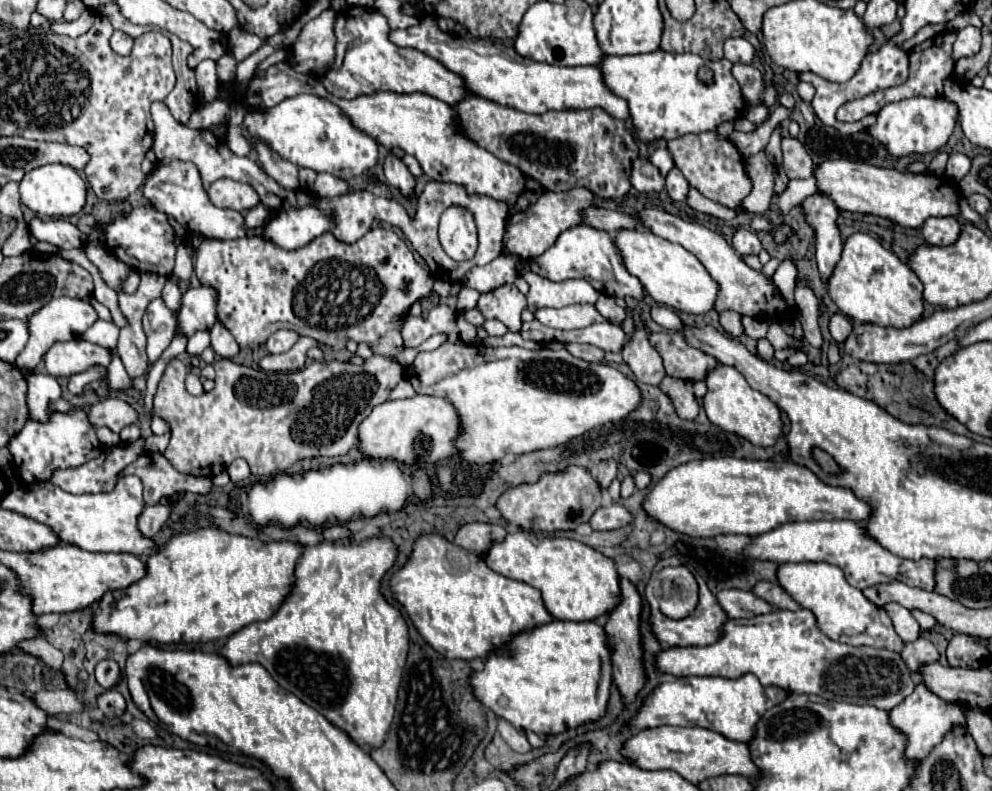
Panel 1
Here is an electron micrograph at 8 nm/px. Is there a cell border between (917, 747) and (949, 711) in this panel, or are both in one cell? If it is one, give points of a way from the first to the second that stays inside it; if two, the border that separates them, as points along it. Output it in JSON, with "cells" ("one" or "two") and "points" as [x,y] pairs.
{"cells":"one","points":[[917,738]]}

